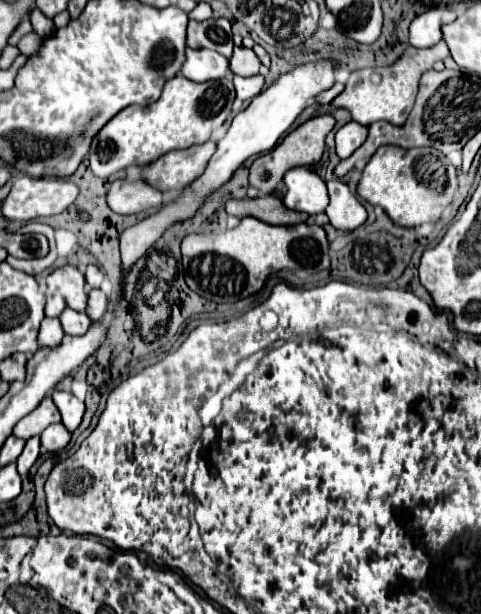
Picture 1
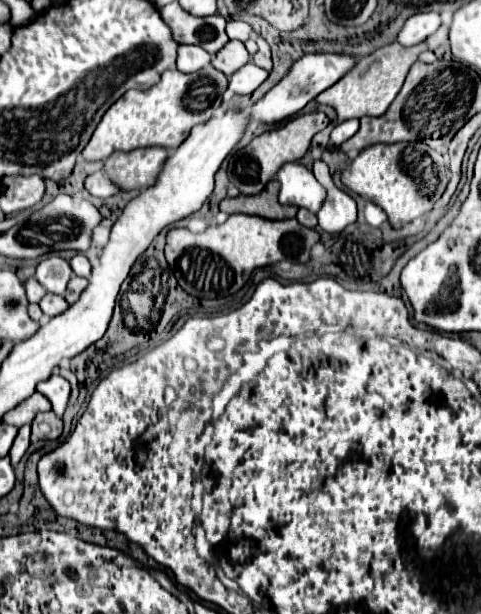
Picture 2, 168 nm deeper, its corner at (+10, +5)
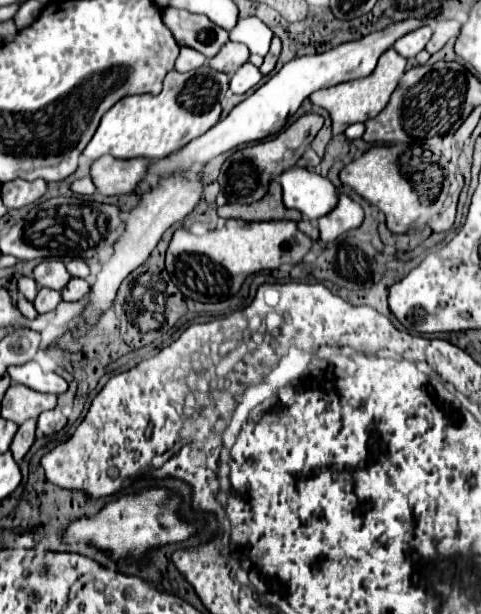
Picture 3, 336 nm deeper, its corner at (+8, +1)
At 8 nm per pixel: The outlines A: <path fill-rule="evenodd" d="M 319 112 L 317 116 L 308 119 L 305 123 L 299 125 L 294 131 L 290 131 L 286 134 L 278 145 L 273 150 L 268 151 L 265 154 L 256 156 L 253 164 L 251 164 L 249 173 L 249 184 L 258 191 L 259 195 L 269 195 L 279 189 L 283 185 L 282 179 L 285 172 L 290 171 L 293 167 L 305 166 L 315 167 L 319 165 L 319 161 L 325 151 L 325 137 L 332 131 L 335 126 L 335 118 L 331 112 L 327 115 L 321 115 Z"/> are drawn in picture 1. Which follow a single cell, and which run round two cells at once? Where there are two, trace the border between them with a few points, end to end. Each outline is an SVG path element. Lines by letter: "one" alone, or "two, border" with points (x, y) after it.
A: one

